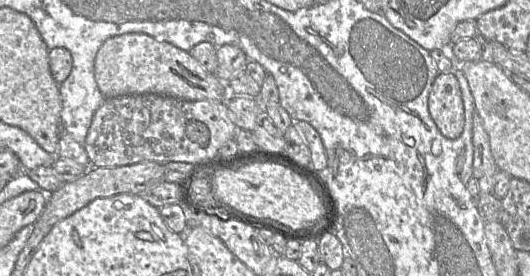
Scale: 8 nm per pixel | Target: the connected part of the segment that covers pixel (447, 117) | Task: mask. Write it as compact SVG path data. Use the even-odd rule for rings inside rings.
M439 72L428 97L429 113L440 133L457 139L464 128L464 104L454 72Z

